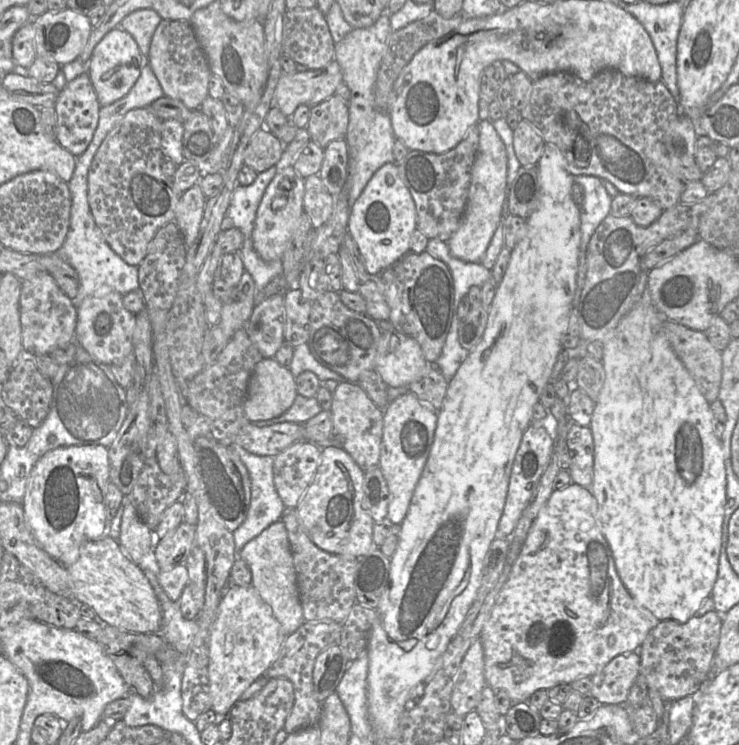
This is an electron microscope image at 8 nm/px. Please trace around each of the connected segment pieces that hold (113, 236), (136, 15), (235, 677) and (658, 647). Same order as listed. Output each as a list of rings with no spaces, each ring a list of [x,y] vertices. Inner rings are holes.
[[[150,107],[136,108],[130,110],[126,115],[116,124],[116,126],[107,134],[100,147],[98,148],[88,172],[88,203],[94,221],[99,229],[102,231],[103,236],[110,246],[110,248],[120,256],[127,264],[132,266],[139,266],[145,258],[148,246],[154,238],[157,231],[169,222],[175,221],[176,206],[179,198],[183,193],[177,193],[174,190],[174,183],[172,177],[167,177],[161,168],[162,157],[164,156],[161,151],[161,119],[159,119],[150,109]]]
[[[139,9],[124,17],[119,27],[132,35],[143,56],[147,57],[153,34],[162,21],[153,9]]]
[[[226,587],[212,624],[209,642],[208,677],[212,698],[211,709],[228,715],[242,693],[278,658],[288,635],[273,615],[270,606],[254,587]]]
[[[715,610],[701,617],[693,616],[685,623],[674,620],[657,622],[637,650],[640,655],[640,676],[645,678],[648,688],[658,691],[665,701],[675,701],[695,694],[708,679],[708,672],[719,643],[721,624],[721,618]]]

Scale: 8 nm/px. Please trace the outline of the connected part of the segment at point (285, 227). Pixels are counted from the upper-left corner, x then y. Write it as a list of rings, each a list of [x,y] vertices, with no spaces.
[[[278,163],[277,172],[269,183],[258,207],[252,233],[253,247],[265,262],[282,259],[285,248],[304,213],[304,178],[294,169],[292,163]]]

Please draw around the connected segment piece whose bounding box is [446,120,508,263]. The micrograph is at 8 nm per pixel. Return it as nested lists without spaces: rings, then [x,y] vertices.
[[[479,120],[479,145],[471,172],[471,183],[464,214],[457,230],[446,241],[450,254],[465,262],[480,262],[502,216],[507,185],[508,158],[506,147],[491,120]]]

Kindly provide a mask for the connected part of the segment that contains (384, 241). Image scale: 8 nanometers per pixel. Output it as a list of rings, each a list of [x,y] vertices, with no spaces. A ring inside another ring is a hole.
[[[388,162],[374,173],[350,208],[348,233],[364,258],[367,272],[378,275],[408,253],[416,228],[413,197],[400,177],[397,163]]]

